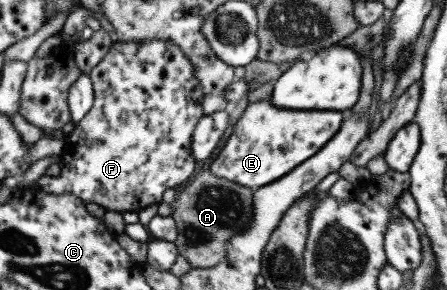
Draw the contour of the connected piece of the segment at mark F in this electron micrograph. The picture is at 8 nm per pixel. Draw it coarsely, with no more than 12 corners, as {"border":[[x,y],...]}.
{"border":[[114,41],[37,189],[139,213],[192,179],[204,88]]}

